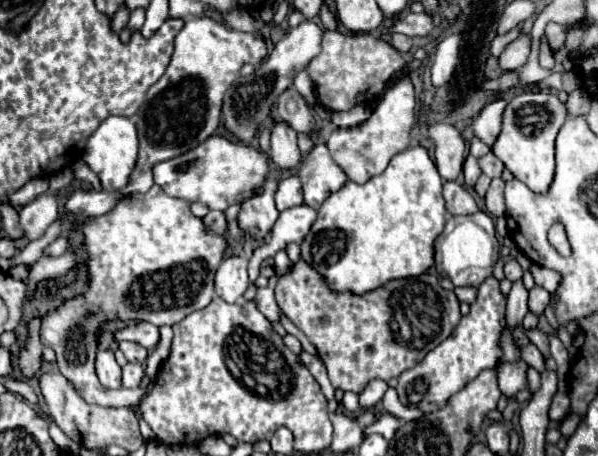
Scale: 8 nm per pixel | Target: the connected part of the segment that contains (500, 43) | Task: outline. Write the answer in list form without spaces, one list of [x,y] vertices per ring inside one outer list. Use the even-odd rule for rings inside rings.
[[[514,28],[505,35],[497,35],[490,45],[490,54],[496,58],[500,56],[504,48],[514,41],[520,33],[518,28]]]

